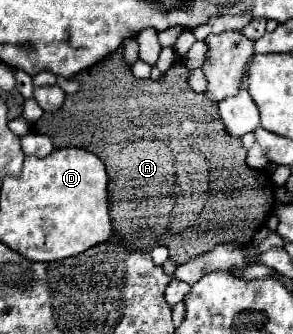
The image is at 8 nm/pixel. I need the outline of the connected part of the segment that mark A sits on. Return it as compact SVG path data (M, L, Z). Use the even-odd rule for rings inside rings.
M115 51L111 57L75 75L75 79L81 81L81 89L67 95L59 111L45 111L33 125L37 133L49 135L57 149L81 147L95 153L105 163L109 173L111 223L121 245L141 253L149 253L153 247L163 245L169 249L169 259L175 265L187 263L195 255L207 253L221 243L247 247L253 235L263 227L275 203L269 173L265 175L263 171L247 167L247 151L241 139L233 141L227 135L215 101L205 93L189 89L187 71L185 63L179 61L157 81L137 79L123 63L121 51Z

